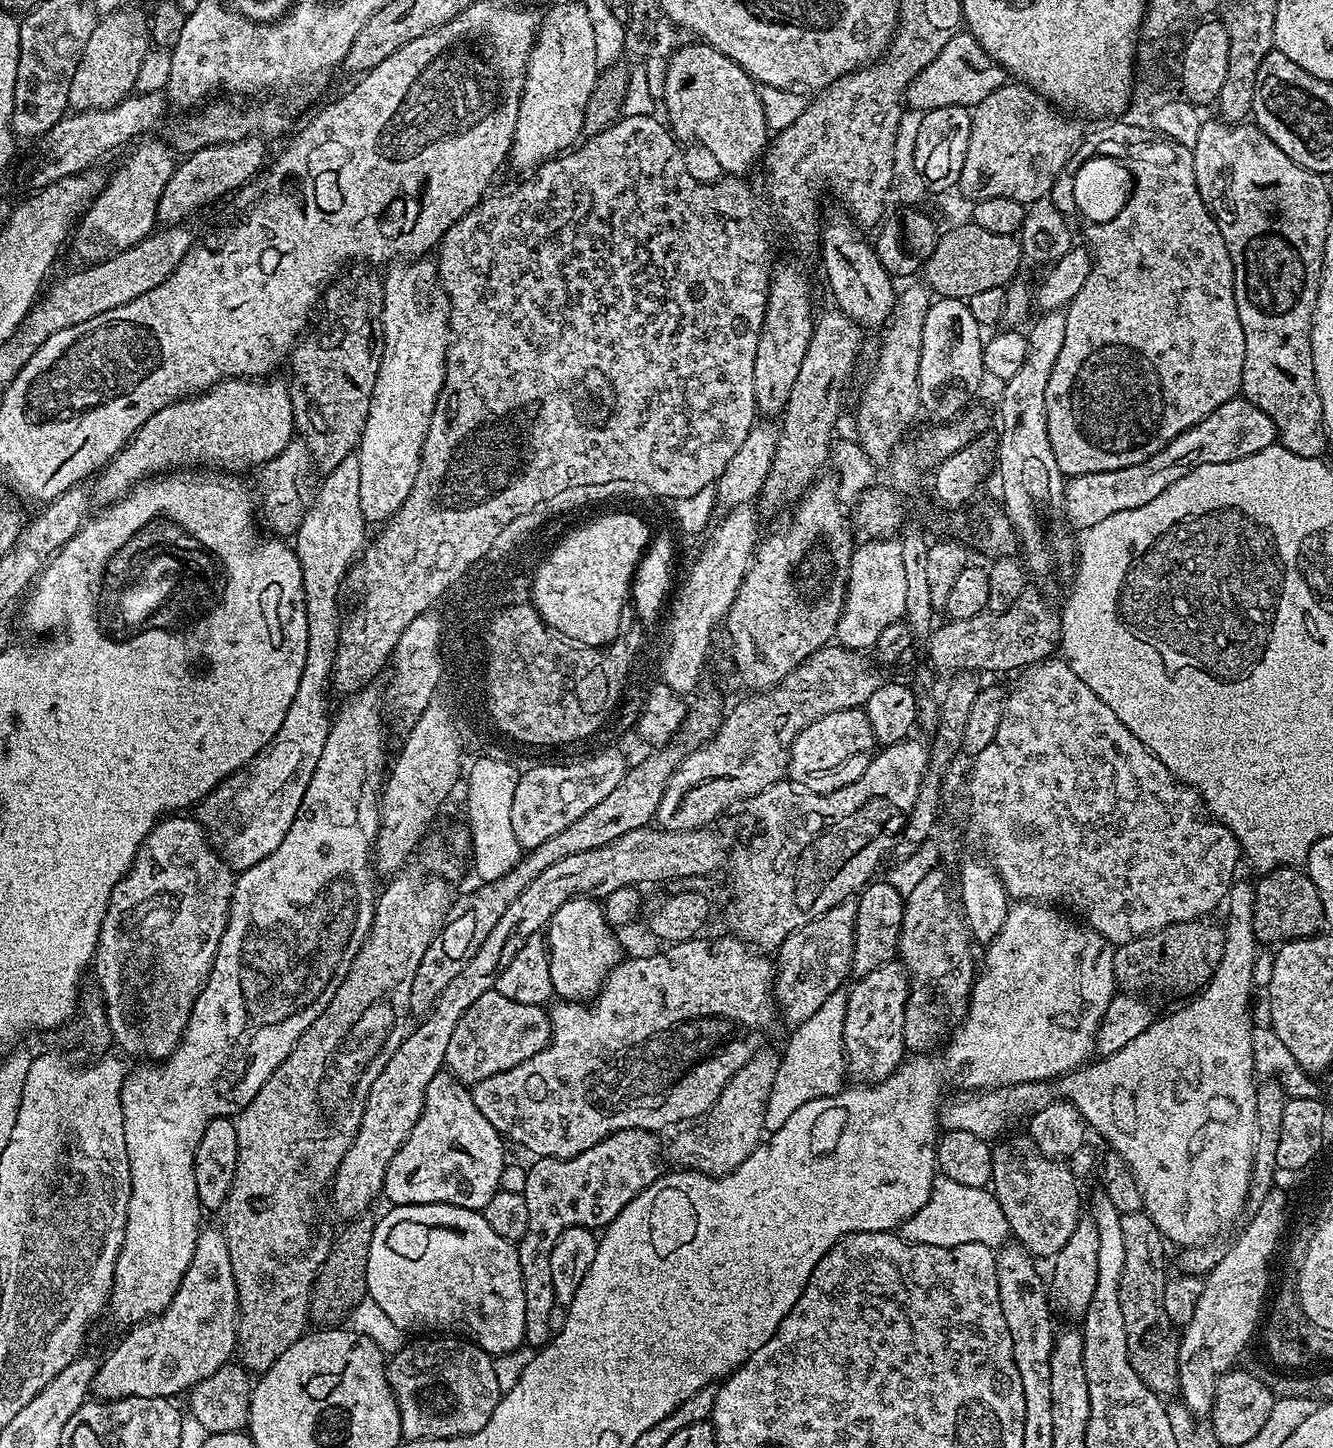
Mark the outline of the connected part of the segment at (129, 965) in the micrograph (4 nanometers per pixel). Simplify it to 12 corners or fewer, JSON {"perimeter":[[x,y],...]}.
{"perimeter":[[161,819],[110,894],[94,957],[125,1057],[179,1046],[236,876]]}

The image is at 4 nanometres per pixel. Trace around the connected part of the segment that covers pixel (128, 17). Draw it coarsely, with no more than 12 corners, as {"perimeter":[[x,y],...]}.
{"perimeter":[[103,13],[70,82],[72,112],[133,95],[150,24]]}

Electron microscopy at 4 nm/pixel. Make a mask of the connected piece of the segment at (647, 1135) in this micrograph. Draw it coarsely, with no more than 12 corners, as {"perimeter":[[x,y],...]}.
{"perimeter":[[627,1128],[527,1165],[516,1253],[524,1338],[543,1348],[562,1230],[607,1228],[666,1165]]}

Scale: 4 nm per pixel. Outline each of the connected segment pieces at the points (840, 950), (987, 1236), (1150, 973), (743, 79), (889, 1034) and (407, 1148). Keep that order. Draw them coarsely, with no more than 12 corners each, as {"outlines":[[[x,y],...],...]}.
{"outlines":[[[856,900],[781,942],[774,1000],[806,1022],[852,972]],[[940,1178],[900,1225],[911,1244],[999,1250],[1010,1225],[988,1188]],[[1201,918],[1119,945],[1117,989],[1191,993],[1222,962]],[[709,44],[667,57],[662,103],[680,142],[724,174],[770,143],[755,80]],[[889,962],[848,992],[844,1058],[856,1082],[906,1056],[908,970]],[[442,1070],[386,1166],[389,1205],[480,1212],[505,1141]]]}

